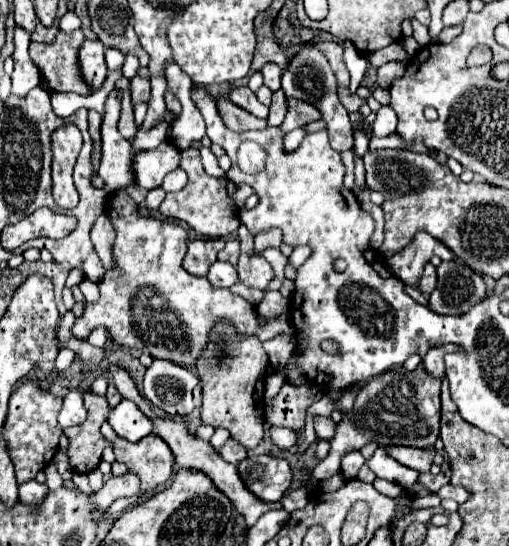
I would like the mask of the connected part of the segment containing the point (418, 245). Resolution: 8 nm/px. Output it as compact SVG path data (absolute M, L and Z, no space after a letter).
M417 233L417 237L413 237L413 245L407 245L403 249L403 253L395 253L393 257L389 257L385 263L389 267L389 271L401 279L407 285L417 287L417 279L421 277L423 265L433 257L441 257L443 261L453 261L457 259L453 255L453 251L449 251L447 245L441 245L441 241L433 241L433 237L429 237L427 233Z

